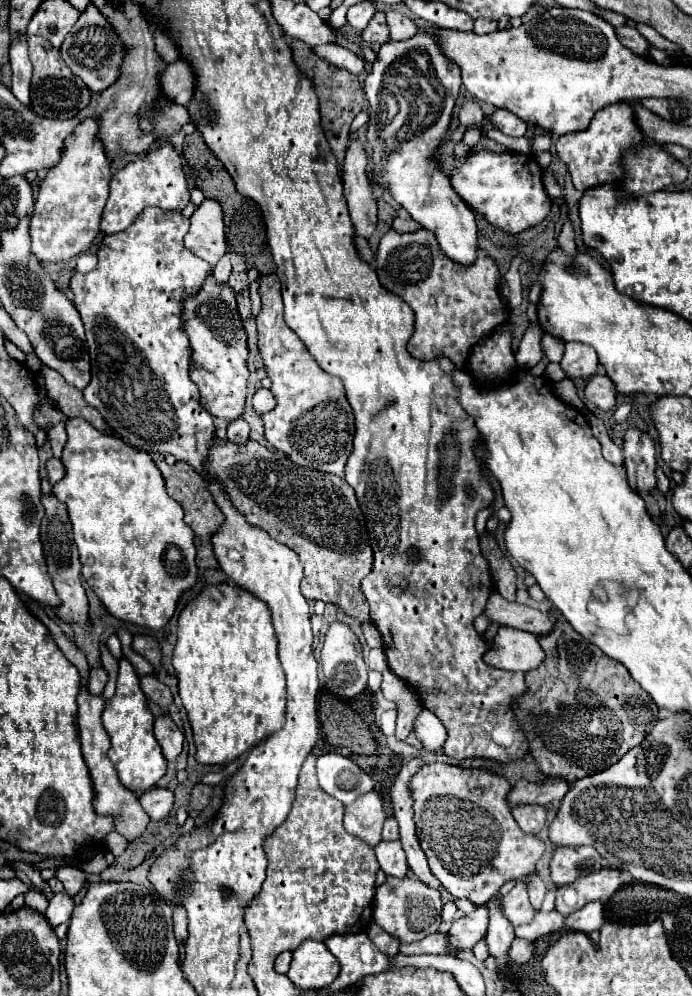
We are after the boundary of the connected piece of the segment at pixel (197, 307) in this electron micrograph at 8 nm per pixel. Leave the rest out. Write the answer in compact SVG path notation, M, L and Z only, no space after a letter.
M212 276L206 278L204 286L200 288L200 294L184 304L184 312L188 318L186 332L194 352L190 376L200 388L204 408L208 408L208 412L214 414L216 418L224 420L240 418L246 400L248 348L242 322L236 314L236 298L230 284L212 282Z

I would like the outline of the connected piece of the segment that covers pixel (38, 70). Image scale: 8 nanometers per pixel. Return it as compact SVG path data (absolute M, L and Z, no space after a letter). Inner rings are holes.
M28 36L28 48L30 48L30 60L34 66L32 74L32 88L30 88L30 100L32 110L46 118L72 118L82 110L90 100L90 90L72 74L72 70L66 66L66 62L60 58L60 50L50 46L46 38L40 36Z

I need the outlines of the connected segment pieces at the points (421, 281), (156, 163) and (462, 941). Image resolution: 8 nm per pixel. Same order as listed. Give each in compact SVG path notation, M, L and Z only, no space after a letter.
M424 228L408 234L388 230L378 244L376 274L388 292L400 296L414 310L416 320L408 352L418 360L434 360L444 354L462 366L472 346L510 316L498 294L500 270L496 260L478 248L472 264L458 264L442 252L436 236Z
M164 144L144 158L138 158L134 162L128 162L124 168L120 168L110 182L110 198L106 202L100 230L102 234L118 234L126 230L138 214L148 206L158 206L162 210L184 210L190 202L190 192L186 186L186 178L182 172L182 160L178 152Z
M480 906L476 912L462 916L460 920L454 920L450 928L450 944L458 950L472 948L480 938L486 936L488 928L488 910L486 906Z

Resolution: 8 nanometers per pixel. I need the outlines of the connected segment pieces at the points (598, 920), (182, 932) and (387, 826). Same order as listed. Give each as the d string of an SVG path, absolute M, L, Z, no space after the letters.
M592 902L582 910L570 914L566 918L564 930L578 930L578 932L594 932L600 930L604 924L604 902Z
M182 905L173 907L174 934L179 942L186 943L188 938L187 912Z
M388 818L388 820L384 822L382 840L398 840L398 822L396 822L394 818Z

